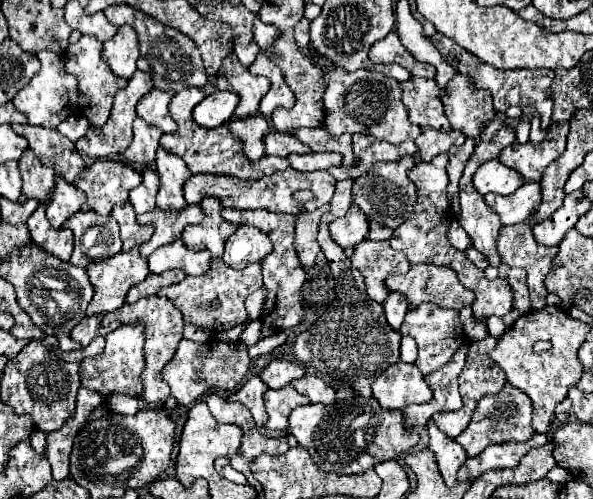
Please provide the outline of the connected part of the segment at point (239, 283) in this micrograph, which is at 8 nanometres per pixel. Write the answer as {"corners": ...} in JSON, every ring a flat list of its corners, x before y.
{"corners":[[221,257,211,259,211,267,205,275,199,277,185,277,183,281,163,287,157,295,165,295,183,315,185,323,193,323,197,327,209,331,227,331,235,325,247,323,247,309,245,299,263,285,261,281,261,265,249,263,245,269,231,269,223,263]]}

